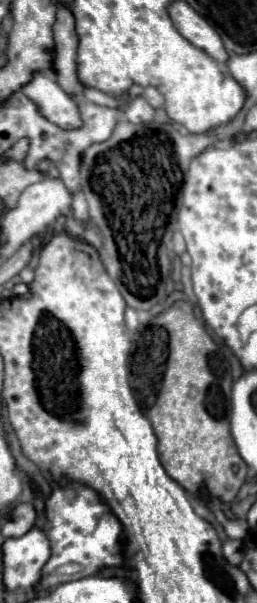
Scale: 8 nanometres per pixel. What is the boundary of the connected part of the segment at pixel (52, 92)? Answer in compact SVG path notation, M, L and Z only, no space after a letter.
M34 74L34 80L22 88L22 92L40 108L42 116L64 130L76 130L82 126L82 116L76 102L56 84L56 80Z

